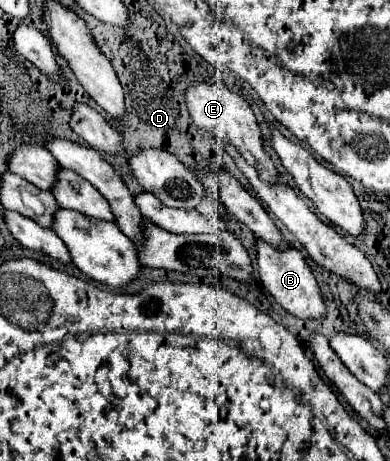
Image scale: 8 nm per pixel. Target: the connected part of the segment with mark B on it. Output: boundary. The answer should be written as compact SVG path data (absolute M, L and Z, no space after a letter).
M257 241L257 265L259 265L259 275L261 283L267 287L267 291L273 295L273 299L291 315L299 319L323 319L327 315L323 295L319 291L319 285L305 261L305 257L289 247L285 251L277 251L265 241Z

